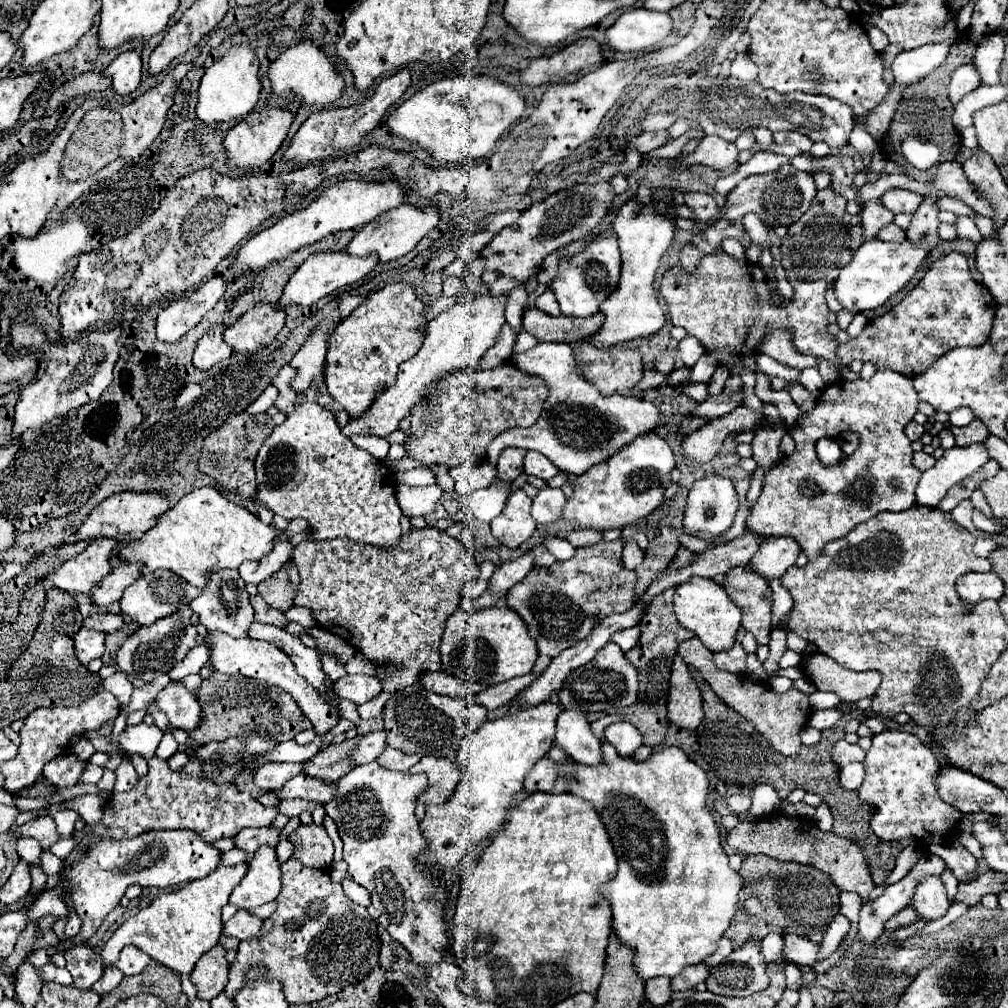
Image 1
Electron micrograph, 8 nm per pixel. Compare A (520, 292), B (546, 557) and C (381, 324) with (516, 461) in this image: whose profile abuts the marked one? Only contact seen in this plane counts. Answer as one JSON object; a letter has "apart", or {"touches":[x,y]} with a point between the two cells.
{"A":"apart","B":"apart","C":"apart"}

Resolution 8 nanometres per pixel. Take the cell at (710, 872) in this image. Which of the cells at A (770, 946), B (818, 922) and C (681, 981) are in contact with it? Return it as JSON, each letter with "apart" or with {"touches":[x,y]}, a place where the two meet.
{"A":"apart","B":{"touches":[741,879]},"C":{"touches":[687,967]}}

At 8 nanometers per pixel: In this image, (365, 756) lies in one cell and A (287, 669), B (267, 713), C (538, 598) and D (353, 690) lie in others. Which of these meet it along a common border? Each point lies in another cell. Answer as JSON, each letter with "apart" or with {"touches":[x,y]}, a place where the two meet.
{"A":"apart","B":"apart","C":"apart","D":"apart"}

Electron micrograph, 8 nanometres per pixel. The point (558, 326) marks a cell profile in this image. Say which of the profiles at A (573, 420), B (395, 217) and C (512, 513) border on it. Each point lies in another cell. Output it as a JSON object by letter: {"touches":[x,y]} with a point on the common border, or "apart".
{"A":{"touches":[557,342]},"B":"apart","C":"apart"}

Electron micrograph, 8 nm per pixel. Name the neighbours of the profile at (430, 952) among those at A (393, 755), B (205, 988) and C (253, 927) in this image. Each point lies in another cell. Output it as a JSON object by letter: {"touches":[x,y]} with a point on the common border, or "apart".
{"A":{"touches":[388,769]},"B":"apart","C":"apart"}

